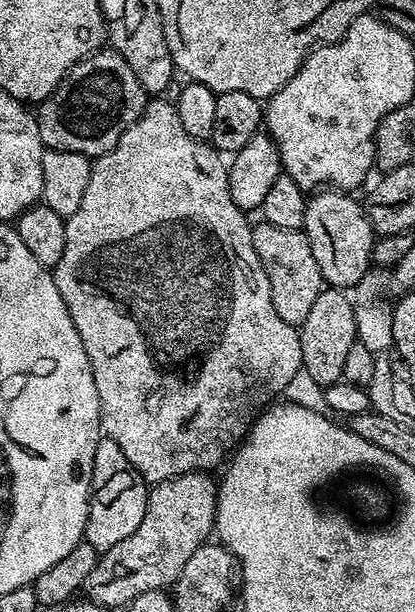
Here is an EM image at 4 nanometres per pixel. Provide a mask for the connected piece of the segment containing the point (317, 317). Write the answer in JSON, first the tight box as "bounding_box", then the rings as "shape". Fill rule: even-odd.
{"bounding_box":[298,287,357,387],"shape":[[[325,287],[321,295],[313,302],[309,315],[305,315],[303,324],[298,326],[301,343],[302,372],[318,387],[336,385],[343,380],[345,358],[357,344],[357,319],[355,302],[342,289]]]}

